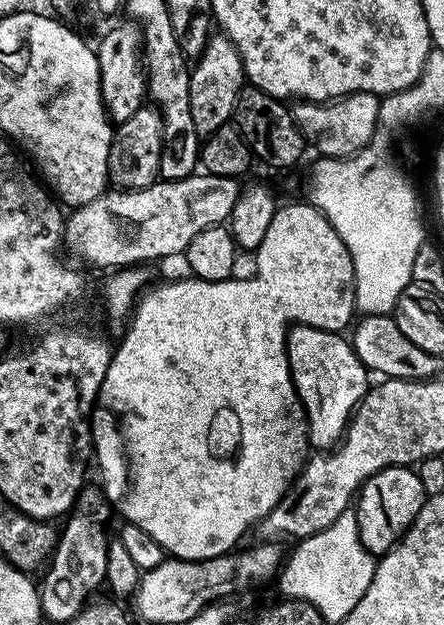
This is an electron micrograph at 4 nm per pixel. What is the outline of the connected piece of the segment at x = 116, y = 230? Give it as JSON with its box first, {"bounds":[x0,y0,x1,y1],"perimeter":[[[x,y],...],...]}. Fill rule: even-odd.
{"bounds":[66,173,240,269],"perimeter":[[[195,173],[184,177],[183,179],[168,179],[165,181],[155,181],[152,185],[147,187],[141,187],[138,191],[125,191],[119,194],[119,199],[113,199],[110,193],[102,194],[99,199],[93,199],[87,203],[75,206],[74,211],[66,219],[66,243],[70,246],[70,251],[74,255],[79,255],[86,263],[95,263],[98,267],[110,267],[106,269],[121,269],[129,265],[140,265],[146,260],[154,259],[154,261],[160,261],[163,256],[171,255],[172,253],[185,252],[186,246],[192,241],[192,237],[196,237],[196,233],[200,233],[200,229],[206,229],[208,227],[217,227],[225,224],[230,218],[232,213],[232,205],[236,205],[238,200],[238,192],[240,190],[239,180],[232,175],[211,175],[209,173]]]}

